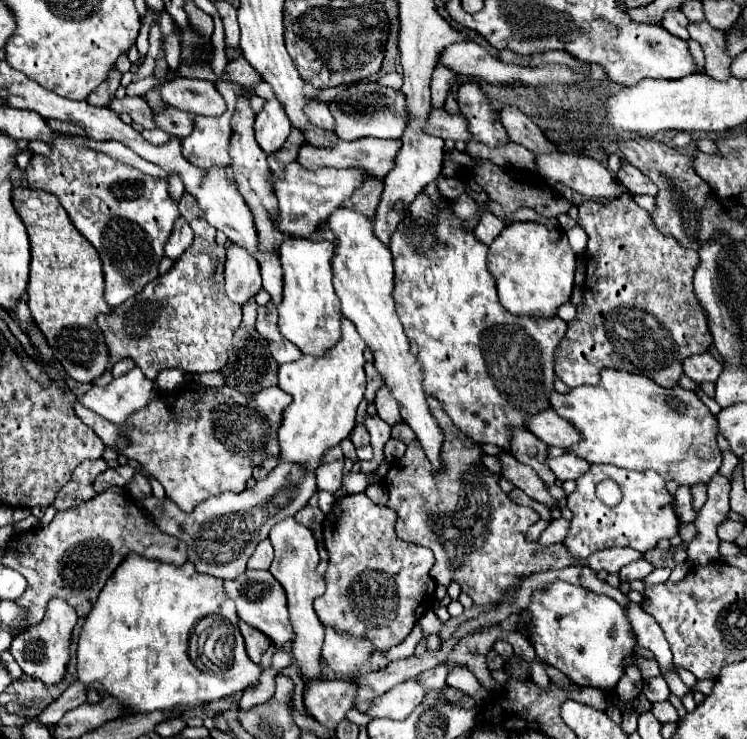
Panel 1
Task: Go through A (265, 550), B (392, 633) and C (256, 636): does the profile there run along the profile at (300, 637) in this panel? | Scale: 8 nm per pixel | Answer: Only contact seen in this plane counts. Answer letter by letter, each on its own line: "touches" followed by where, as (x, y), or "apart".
A: touches (273, 551)
B: touches (315, 600)
C: apart

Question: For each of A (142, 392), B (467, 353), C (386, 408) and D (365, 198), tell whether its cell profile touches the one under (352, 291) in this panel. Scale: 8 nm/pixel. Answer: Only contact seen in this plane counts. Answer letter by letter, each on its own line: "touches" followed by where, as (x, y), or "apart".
A: apart
B: touches (393, 298)
C: touches (395, 400)
D: touches (357, 212)

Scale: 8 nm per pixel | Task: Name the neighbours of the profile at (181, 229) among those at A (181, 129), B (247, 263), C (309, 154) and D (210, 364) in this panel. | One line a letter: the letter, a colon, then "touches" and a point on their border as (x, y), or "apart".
A: apart
B: apart
C: apart
D: touches (193, 233)

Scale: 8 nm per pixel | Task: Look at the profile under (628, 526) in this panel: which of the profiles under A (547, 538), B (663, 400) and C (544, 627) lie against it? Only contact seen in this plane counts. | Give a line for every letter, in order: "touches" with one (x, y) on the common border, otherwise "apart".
A: touches (567, 532)
B: touches (632, 469)
C: apart

